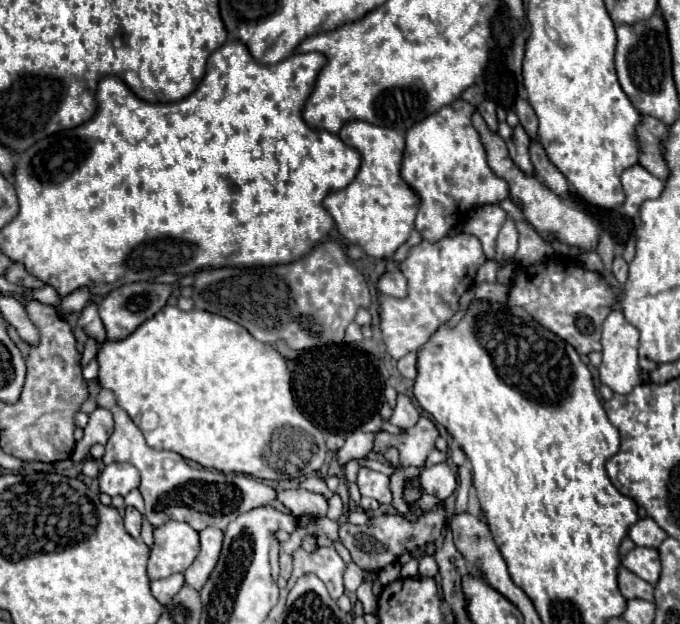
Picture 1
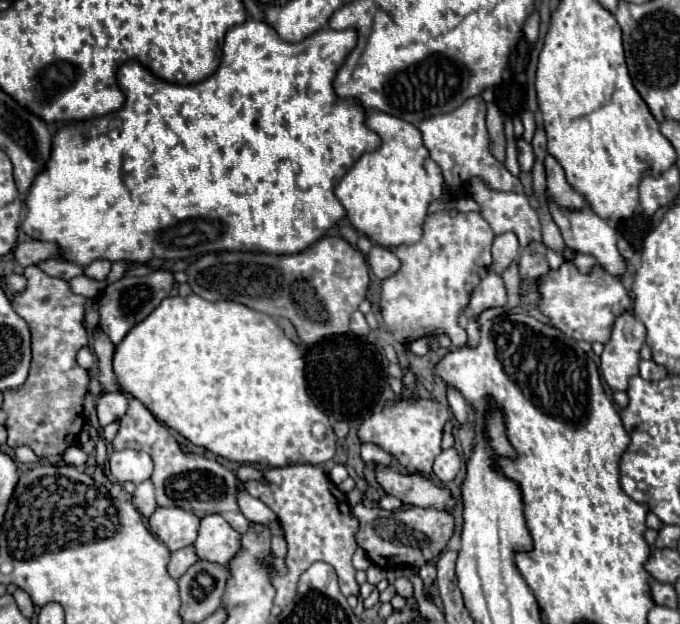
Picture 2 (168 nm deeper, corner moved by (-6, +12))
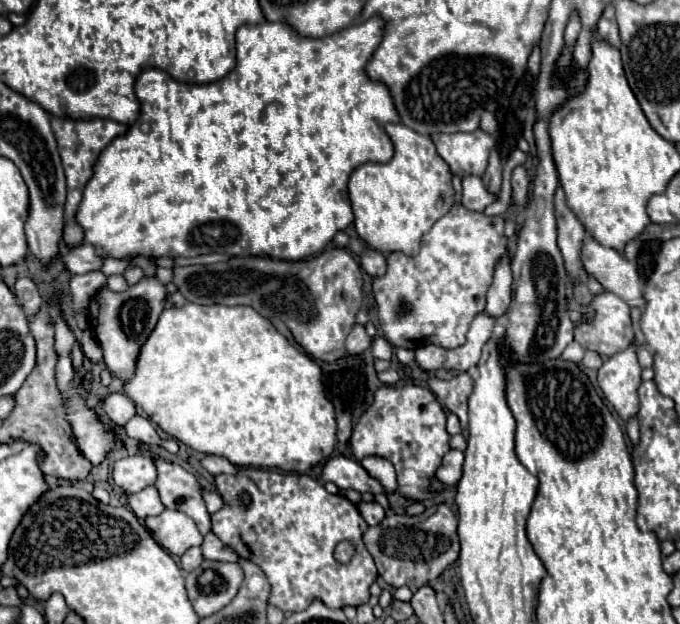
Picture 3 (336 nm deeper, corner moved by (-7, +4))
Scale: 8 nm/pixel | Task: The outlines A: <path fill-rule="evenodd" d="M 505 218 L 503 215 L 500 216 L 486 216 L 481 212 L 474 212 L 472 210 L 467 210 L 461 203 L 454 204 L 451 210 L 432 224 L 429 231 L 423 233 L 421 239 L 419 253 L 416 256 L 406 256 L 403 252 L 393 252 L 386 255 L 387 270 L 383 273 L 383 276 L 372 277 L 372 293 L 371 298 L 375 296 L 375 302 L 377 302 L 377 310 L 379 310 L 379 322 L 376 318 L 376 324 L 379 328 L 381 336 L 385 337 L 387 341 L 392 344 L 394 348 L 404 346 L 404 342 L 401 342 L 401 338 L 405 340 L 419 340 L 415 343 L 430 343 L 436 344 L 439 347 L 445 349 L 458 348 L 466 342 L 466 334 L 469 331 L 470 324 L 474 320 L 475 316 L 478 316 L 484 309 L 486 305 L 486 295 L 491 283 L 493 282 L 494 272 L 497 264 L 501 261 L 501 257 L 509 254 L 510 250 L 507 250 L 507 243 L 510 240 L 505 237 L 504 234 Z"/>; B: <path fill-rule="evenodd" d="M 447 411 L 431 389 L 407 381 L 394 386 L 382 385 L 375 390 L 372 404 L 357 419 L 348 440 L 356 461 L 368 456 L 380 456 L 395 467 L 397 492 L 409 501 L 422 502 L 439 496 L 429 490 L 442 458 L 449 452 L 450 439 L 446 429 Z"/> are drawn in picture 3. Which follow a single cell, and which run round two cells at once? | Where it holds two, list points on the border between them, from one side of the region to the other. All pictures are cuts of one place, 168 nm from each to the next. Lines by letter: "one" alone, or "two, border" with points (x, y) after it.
A: one
B: one

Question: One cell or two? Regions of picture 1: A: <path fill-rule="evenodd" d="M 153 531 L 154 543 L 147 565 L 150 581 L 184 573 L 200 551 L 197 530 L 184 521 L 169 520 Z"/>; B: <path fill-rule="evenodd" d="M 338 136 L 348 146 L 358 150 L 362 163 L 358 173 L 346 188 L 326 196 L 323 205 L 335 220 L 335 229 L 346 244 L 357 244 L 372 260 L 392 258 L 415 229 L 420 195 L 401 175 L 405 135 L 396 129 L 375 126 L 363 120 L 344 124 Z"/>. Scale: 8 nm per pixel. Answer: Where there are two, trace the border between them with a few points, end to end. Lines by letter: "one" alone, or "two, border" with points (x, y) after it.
A: one
B: one

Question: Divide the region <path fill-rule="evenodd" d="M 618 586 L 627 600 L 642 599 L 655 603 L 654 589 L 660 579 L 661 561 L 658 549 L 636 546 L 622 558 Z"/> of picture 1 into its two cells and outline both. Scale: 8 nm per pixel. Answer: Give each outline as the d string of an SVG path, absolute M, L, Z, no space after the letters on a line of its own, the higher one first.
M636 546L622 558L622 564L652 586L660 579L661 561L658 549Z
M619 568L618 586L622 596L627 600L642 599L655 603L655 586L646 582L646 580L642 580L627 568Z

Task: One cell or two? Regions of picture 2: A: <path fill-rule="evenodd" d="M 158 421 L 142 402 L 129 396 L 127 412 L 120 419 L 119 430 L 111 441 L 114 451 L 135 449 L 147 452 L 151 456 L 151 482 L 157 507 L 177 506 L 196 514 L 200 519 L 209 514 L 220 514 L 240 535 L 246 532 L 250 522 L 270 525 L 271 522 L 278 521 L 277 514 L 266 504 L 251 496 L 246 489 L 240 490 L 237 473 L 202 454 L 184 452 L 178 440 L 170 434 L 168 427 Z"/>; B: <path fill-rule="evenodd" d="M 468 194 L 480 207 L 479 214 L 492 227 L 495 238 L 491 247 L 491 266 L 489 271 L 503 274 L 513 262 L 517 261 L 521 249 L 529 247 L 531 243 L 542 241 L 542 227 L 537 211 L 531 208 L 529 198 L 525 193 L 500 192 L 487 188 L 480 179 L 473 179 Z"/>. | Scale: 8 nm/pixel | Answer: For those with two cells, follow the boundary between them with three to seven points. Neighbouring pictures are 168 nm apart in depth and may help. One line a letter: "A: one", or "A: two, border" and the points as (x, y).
A: two, border (241, 490), (237, 496), (237, 506), (241, 513), (250, 521)
B: two, border (495, 236), (505, 231), (511, 231), (517, 238), (521, 248)

